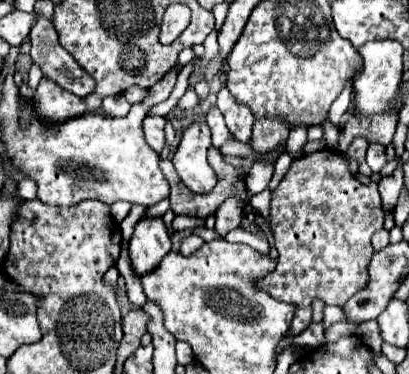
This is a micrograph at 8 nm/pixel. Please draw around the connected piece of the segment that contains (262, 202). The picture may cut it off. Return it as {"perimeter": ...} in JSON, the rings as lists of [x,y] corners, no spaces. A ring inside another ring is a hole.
{"perimeter":[[[265,189],[263,192],[254,195],[249,203],[255,207],[255,209],[260,213],[260,215],[269,224],[269,210],[271,202],[271,191]]]}

